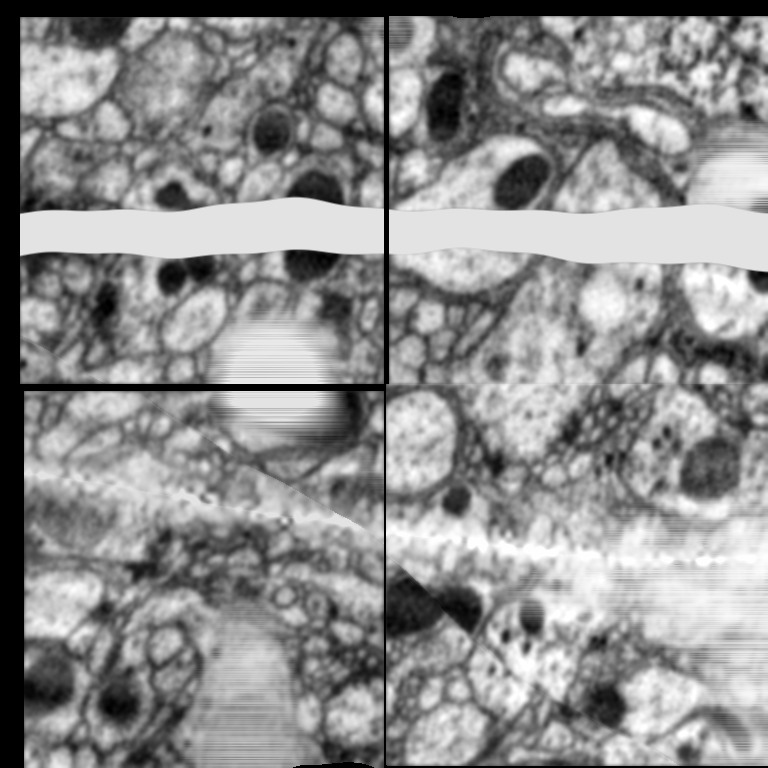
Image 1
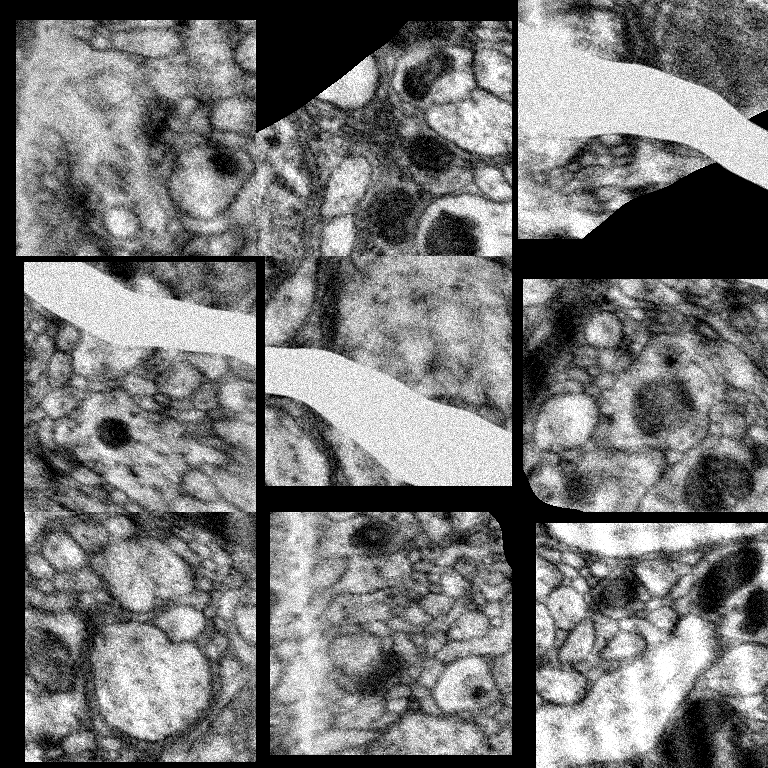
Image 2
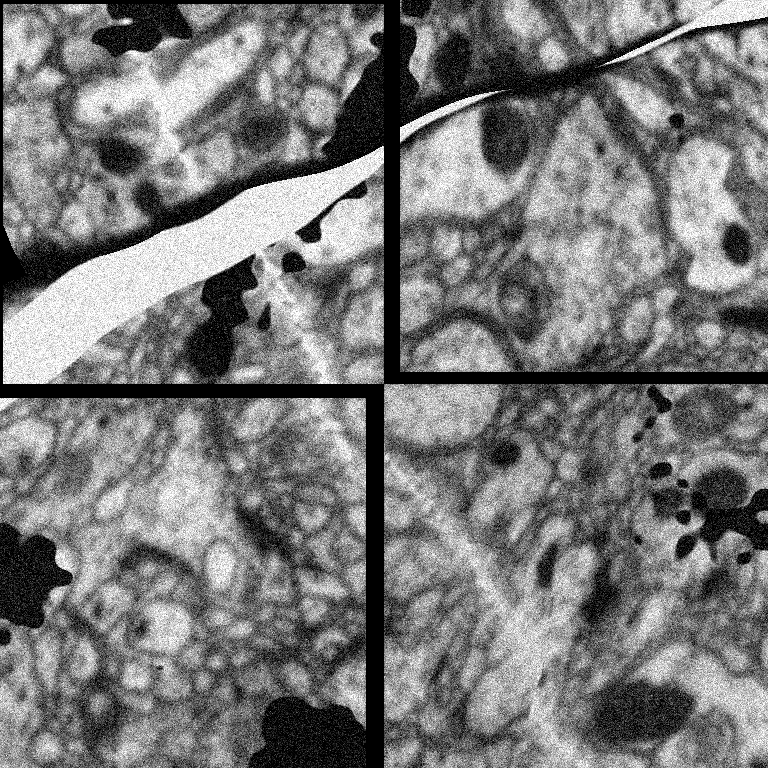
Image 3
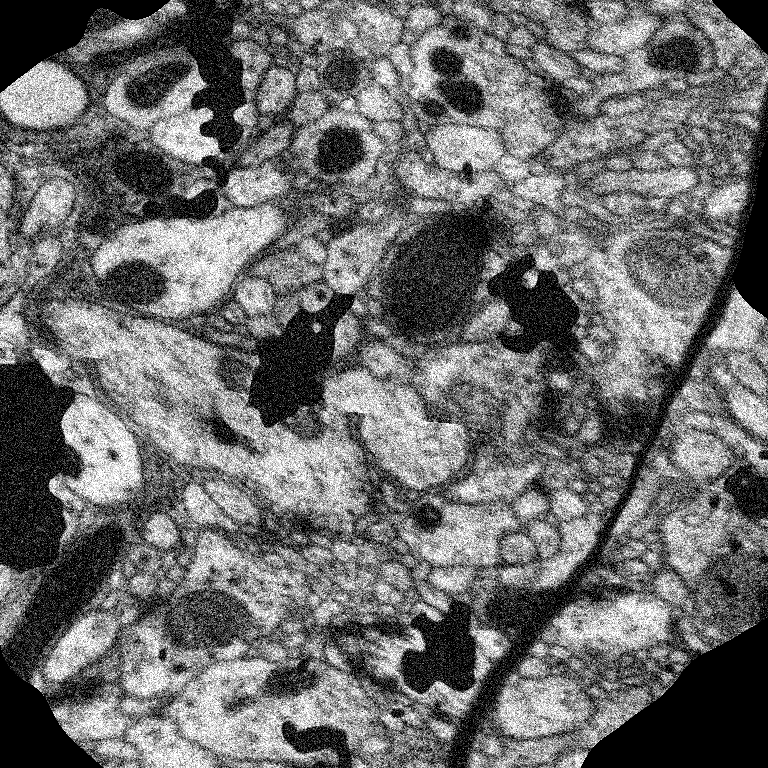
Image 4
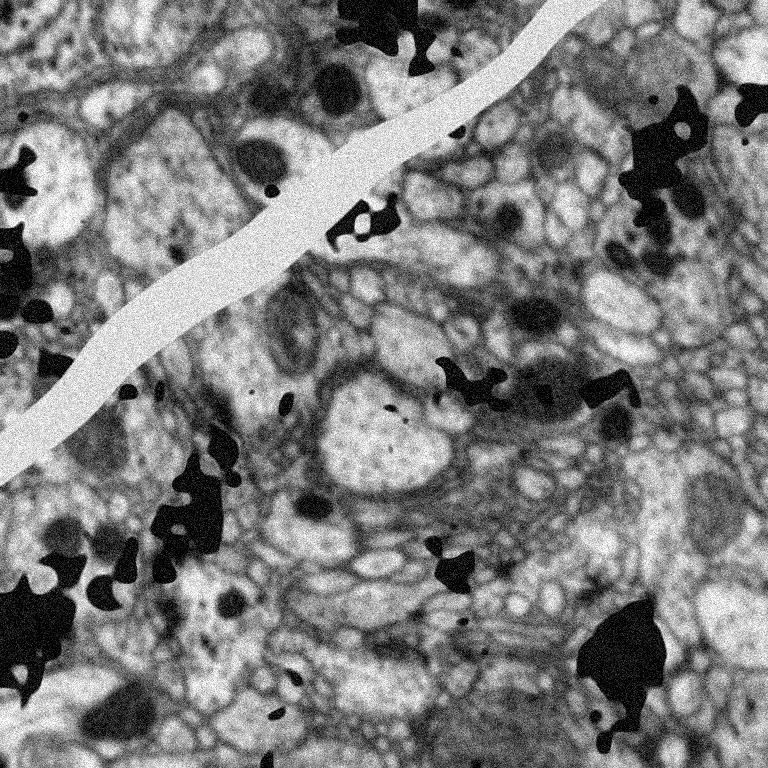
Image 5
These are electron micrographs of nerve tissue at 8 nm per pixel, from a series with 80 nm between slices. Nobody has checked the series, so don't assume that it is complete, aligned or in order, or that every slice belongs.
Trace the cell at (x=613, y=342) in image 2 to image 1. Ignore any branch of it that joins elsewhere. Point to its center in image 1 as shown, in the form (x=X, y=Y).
(x=713, y=379)

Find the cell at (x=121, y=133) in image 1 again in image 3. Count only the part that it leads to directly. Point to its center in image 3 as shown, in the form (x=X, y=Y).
(x=48, y=81)

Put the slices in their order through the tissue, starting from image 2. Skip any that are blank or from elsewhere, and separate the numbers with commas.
2, 3, 5, 4, 1

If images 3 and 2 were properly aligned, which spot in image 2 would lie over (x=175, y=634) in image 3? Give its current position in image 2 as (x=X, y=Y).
(x=206, y=193)

